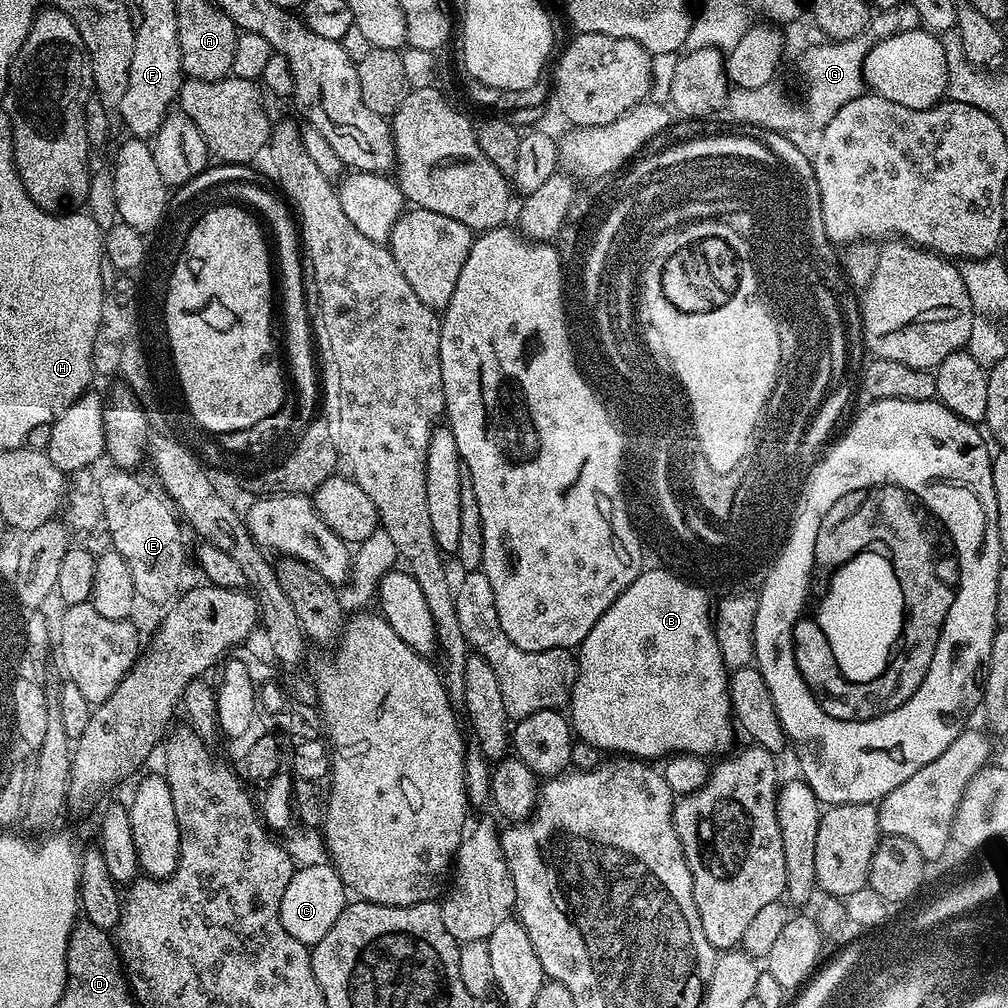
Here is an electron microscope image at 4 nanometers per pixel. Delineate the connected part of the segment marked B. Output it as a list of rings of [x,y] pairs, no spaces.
[[[660,566],[655,567],[649,567],[640,573],[640,577],[610,606],[610,610],[606,610],[606,614],[602,614],[602,618],[598,618],[598,622],[594,622],[590,634],[586,634],[586,638],[578,646],[576,681],[572,687],[572,698],[570,701],[570,709],[572,708],[572,712],[570,711],[570,723],[573,733],[583,743],[600,749],[601,753],[630,756],[645,762],[656,762],[656,759],[659,761],[661,758],[674,756],[678,752],[689,752],[691,756],[703,758],[723,757],[733,747],[731,744],[734,715],[730,700],[730,690],[728,689],[730,669],[724,664],[722,650],[718,646],[714,610],[708,601],[709,596],[704,594],[702,588],[699,588],[698,585],[689,583],[688,580],[675,572],[665,570]]]

